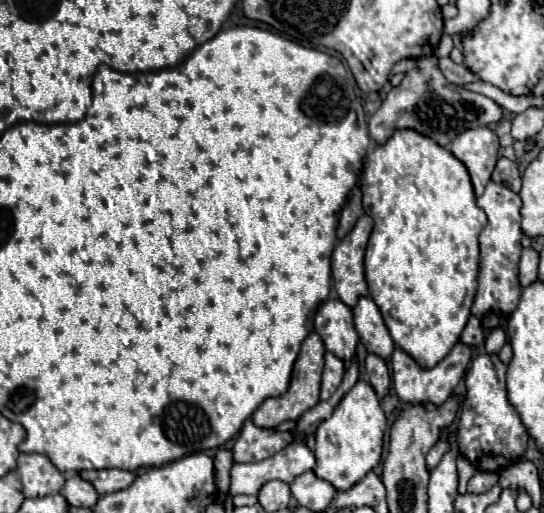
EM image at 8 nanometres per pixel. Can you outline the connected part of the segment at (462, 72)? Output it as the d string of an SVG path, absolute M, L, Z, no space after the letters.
M449 57L439 59L439 67L441 67L443 75L449 79L449 83L453 83L453 85L467 85L467 83L479 81L479 77L473 71L469 71L465 65L453 63Z

